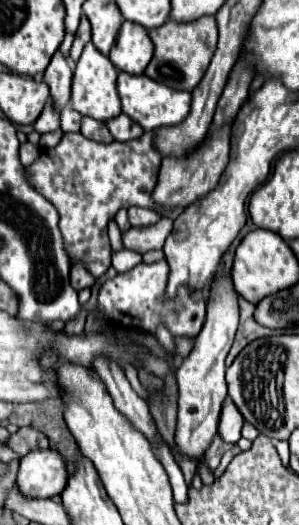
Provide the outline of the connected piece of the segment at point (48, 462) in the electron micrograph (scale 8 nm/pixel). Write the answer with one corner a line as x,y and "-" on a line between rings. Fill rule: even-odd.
32,450
20,460
16,486
26,496
52,498
62,494
68,484
70,474
66,466
68,462
58,450

